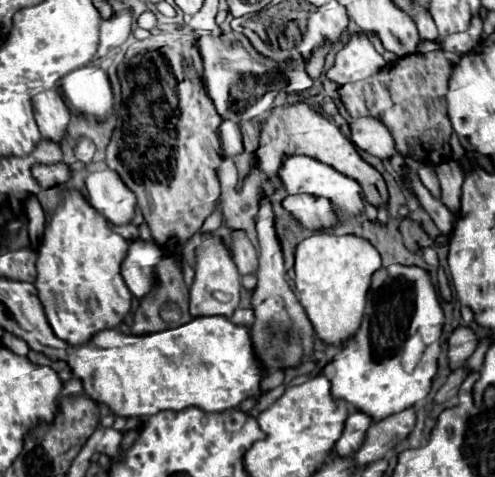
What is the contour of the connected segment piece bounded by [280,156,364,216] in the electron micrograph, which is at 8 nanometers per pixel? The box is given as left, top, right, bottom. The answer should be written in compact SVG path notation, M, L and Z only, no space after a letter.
M308 156L286 158L282 168L280 168L280 178L282 178L282 182L284 182L284 186L290 194L306 192L306 194L327 197L339 214L358 216L358 214L364 212L362 196L360 196L360 192L362 192L360 184L354 178L348 178L348 176L340 174L336 168L332 168L328 164L322 164L314 158L308 158Z

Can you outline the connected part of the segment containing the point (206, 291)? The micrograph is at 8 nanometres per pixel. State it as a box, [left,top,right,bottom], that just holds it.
[190,236,240,318]

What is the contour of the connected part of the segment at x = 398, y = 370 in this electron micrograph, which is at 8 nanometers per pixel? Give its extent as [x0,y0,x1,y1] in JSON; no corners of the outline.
[332,264,444,420]

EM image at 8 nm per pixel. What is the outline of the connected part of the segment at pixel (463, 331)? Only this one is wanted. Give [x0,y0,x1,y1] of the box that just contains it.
[448,326,478,368]

